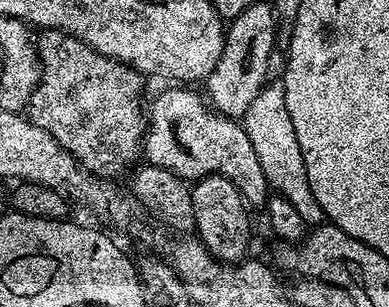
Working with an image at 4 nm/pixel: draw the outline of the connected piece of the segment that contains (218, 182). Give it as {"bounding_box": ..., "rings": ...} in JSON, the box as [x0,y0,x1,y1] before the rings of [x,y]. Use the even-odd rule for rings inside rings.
{"bounding_box":[191,175,252,264],"rings":[[[211,175],[195,181],[191,190],[194,202],[194,232],[206,246],[206,250],[215,260],[222,260],[226,264],[235,264],[245,259],[249,255],[248,243],[252,240],[252,224],[248,221],[249,209],[238,186],[234,186],[230,178]]]}

